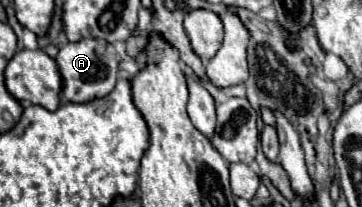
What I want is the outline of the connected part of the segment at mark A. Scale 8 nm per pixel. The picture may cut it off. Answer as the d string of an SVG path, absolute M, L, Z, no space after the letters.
M81 39L77 43L67 43L63 49L59 49L55 57L61 75L63 75L63 99L81 103L81 101L91 101L97 97L105 97L111 93L119 79L119 53L115 47L107 41L99 39Z

